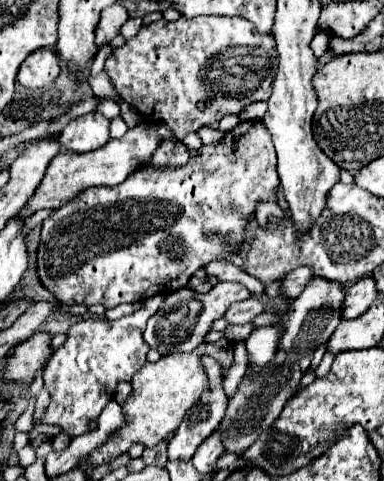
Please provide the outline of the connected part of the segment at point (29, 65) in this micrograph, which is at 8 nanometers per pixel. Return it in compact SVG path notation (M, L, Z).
M49 48L35 50L31 58L27 58L17 74L17 82L25 88L47 88L59 76L59 62L55 52Z

